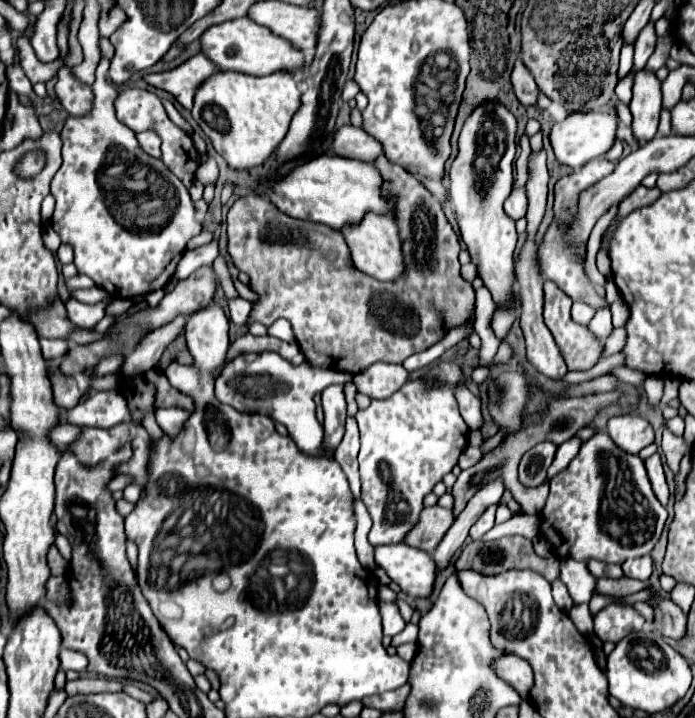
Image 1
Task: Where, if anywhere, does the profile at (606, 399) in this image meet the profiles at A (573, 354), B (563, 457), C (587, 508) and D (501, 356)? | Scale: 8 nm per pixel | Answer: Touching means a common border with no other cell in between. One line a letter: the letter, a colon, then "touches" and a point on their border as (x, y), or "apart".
A: apart
B: touches (567, 440)
C: touches (546, 498)
D: apart

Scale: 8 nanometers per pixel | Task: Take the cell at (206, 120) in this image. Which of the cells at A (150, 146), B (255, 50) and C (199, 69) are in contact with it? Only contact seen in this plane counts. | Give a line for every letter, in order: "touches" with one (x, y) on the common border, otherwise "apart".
A: apart
B: touches (257, 75)
C: touches (199, 85)

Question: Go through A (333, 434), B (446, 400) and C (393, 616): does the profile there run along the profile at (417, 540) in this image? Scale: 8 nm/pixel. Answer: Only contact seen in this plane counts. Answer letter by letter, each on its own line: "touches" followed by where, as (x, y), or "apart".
A: apart
B: touches (414, 525)
C: apart

